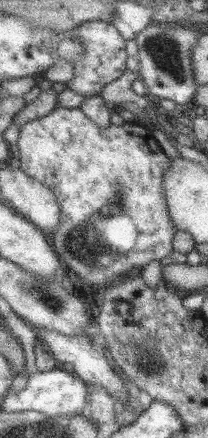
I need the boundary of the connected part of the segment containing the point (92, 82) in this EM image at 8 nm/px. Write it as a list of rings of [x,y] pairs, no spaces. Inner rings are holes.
[[[89,21],[77,26],[73,30],[73,35],[83,39],[85,54],[83,58],[75,60],[74,77],[64,86],[72,91],[85,95],[97,95],[106,83],[111,83],[114,79],[121,77],[126,70],[126,40],[113,24],[103,21]]]

